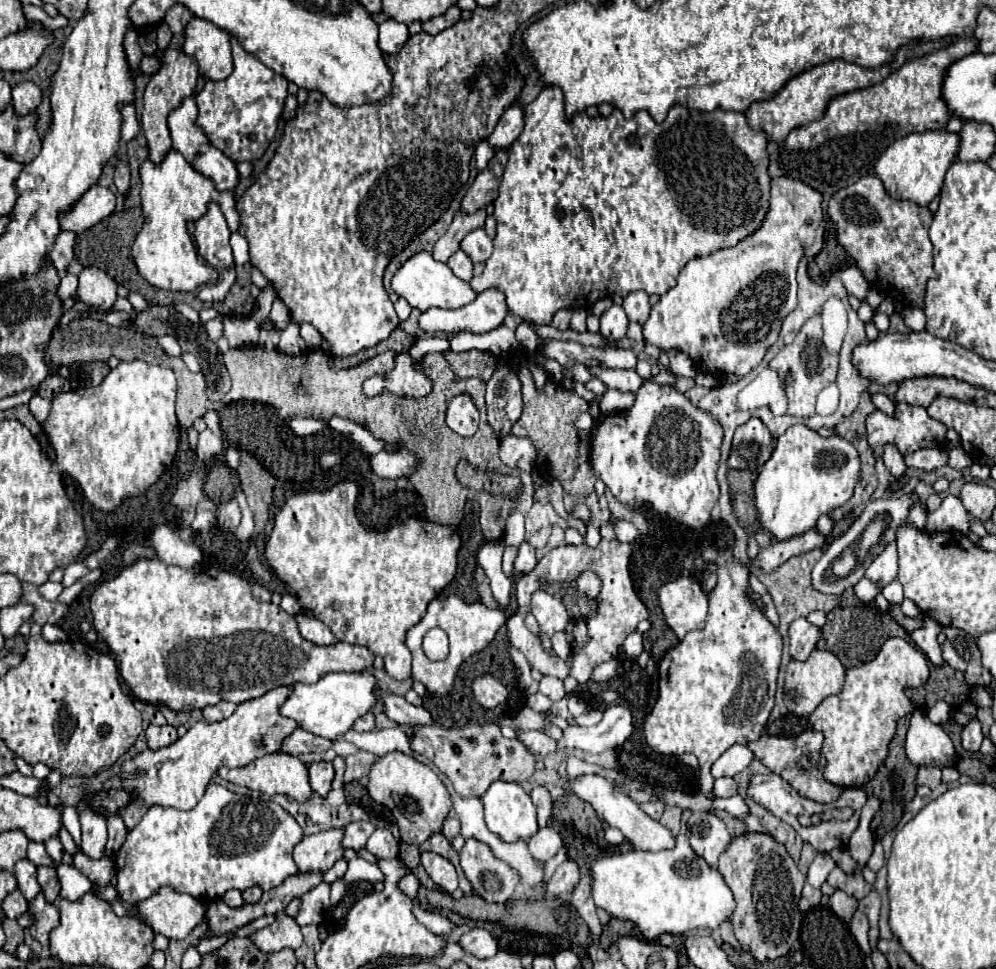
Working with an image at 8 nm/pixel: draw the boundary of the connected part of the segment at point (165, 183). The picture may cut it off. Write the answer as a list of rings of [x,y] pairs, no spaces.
[[[169,151],[161,163],[153,163],[149,157],[139,167],[141,175],[141,207],[145,223],[133,243],[133,259],[139,273],[159,289],[193,291],[205,283],[217,280],[217,271],[201,267],[192,238],[187,233],[187,221],[199,219],[207,211],[209,201],[217,201],[229,221],[229,229],[237,231],[239,213],[231,191],[215,191],[213,181],[197,173],[179,151]]]

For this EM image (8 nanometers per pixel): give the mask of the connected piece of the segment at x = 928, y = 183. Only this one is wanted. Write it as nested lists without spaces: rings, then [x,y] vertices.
[[[947,131],[911,133],[891,143],[891,147],[887,147],[887,151],[877,159],[873,175],[877,175],[883,181],[887,195],[891,195],[893,199],[909,199],[917,205],[929,205],[943,187],[945,173],[949,165],[955,161],[957,147],[959,147],[957,133]]]

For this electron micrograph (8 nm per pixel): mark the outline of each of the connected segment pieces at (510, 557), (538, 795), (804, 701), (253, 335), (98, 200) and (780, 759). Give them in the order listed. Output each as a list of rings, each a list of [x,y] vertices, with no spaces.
[[[505,547],[505,555],[503,555],[503,573],[513,579],[515,571],[513,571],[513,563],[515,563],[515,557],[517,557],[517,549],[515,547]]]
[[[535,785],[531,791],[531,799],[533,799],[533,805],[537,807],[537,823],[539,827],[545,827],[551,817],[551,805],[553,805],[549,791],[545,787]]]
[[[815,649],[807,661],[791,661],[785,671],[785,705],[795,715],[811,715],[817,705],[829,697],[837,695],[845,683],[845,667],[831,651]]]
[[[231,315],[225,319],[223,335],[229,339],[231,347],[251,347],[257,345],[259,325],[251,317]]]
[[[93,185],[81,199],[75,201],[75,207],[63,215],[61,231],[75,231],[81,233],[91,225],[99,223],[107,215],[115,211],[115,195],[101,185]]]
[[[809,729],[797,737],[773,737],[773,735],[763,735],[761,739],[753,741],[749,749],[753,751],[755,759],[759,759],[769,771],[781,775],[785,781],[793,785],[795,791],[799,791],[803,797],[813,799],[817,803],[833,803],[839,799],[839,795],[845,791],[845,787],[833,785],[823,777],[823,769],[827,765],[827,759],[821,753],[821,743],[823,743],[823,733]]]

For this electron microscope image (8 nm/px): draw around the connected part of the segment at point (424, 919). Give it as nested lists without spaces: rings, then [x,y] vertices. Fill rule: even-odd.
[[[415,907],[413,913],[415,913],[417,921],[423,923],[431,933],[443,935],[443,933],[449,933],[449,931],[453,929],[453,923],[451,923],[447,917],[439,915],[439,913],[429,913],[429,911],[423,911],[423,909],[419,909],[419,907]]]

